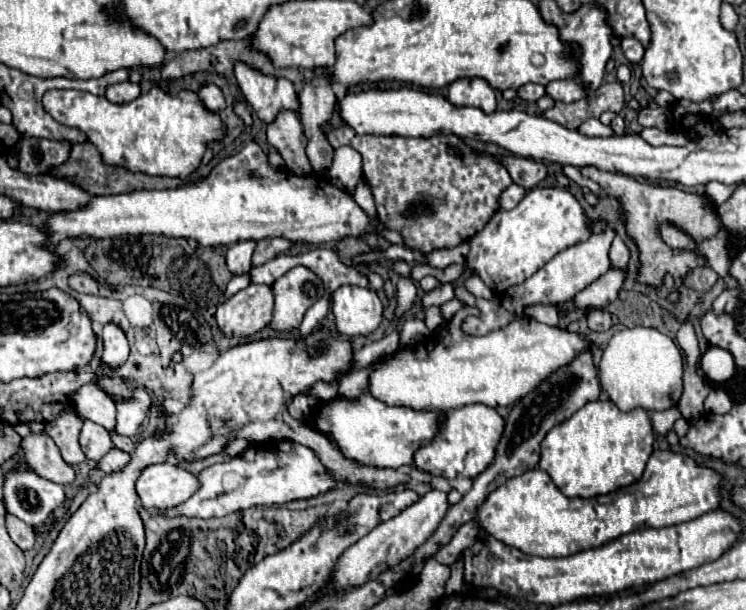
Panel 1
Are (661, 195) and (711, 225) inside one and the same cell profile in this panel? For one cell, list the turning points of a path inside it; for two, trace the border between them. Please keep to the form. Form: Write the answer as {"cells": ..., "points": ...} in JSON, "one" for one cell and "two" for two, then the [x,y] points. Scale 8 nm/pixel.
{"cells":"one","points":[[705,229]]}

